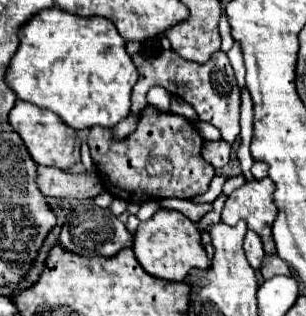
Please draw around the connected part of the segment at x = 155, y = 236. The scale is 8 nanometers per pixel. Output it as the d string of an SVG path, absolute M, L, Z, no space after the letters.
M159 209L149 221L139 223L133 241L133 251L137 255L137 261L149 275L165 281L185 281L191 269L205 271L211 267L211 259L207 257L201 243L201 231L179 211Z

